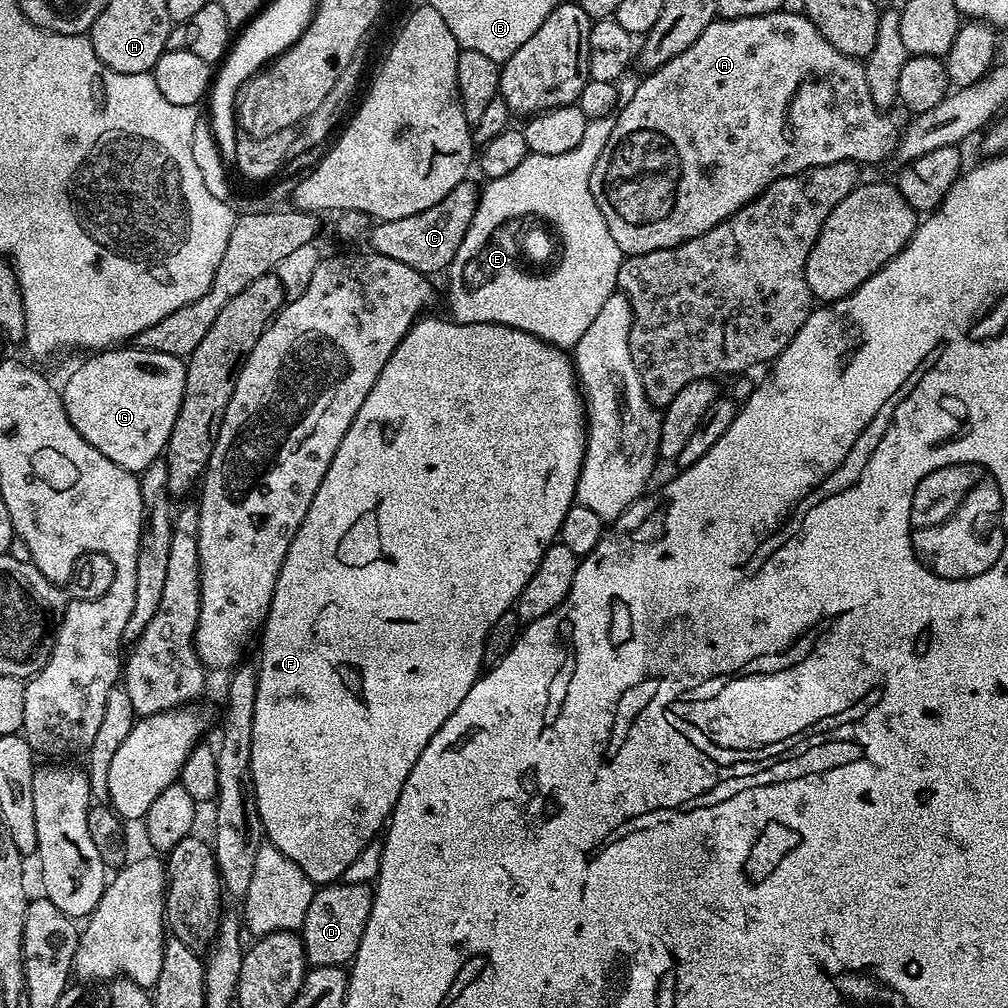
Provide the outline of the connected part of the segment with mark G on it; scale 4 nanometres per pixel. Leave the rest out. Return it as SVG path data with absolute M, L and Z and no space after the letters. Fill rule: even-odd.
M113 346L89 356L62 384L66 414L74 430L94 450L102 450L122 470L142 473L150 462L161 459L168 447L186 386L185 361L174 354L158 354L135 346Z

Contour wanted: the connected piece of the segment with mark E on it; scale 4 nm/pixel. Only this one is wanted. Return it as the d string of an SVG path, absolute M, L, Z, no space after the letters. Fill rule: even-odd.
M611 115L602 118L594 118L588 121L586 130L582 130L582 138L570 150L562 154L530 154L510 174L502 174L500 178L488 180L480 188L480 201L474 210L474 216L470 222L470 228L466 230L466 236L462 238L462 244L458 246L458 252L454 254L451 264L446 269L448 276L448 308L451 319L457 324L501 324L522 330L526 334L534 334L539 340L544 340L547 344L552 344L556 348L571 350L576 347L578 338L582 338L584 331L590 327L590 322L594 322L594 317L598 310L602 310L606 298L610 298L612 293L617 291L618 270L624 261L624 253L620 251L618 242L610 235L610 230L606 227L606 220L602 218L602 210L592 197L590 190L590 174L594 174L594 166L606 150L606 142L610 138L610 130L614 130L615 119Z

